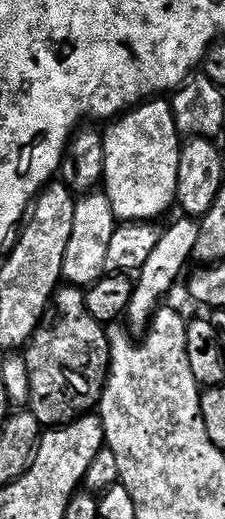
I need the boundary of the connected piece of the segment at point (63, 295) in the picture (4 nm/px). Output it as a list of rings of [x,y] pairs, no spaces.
[[[60,287],[52,298],[48,312],[36,329],[22,356],[30,379],[27,408],[44,427],[69,425],[80,417],[87,417],[99,406],[104,384],[108,382],[108,334],[105,326],[94,319],[84,306],[85,290],[80,287]]]

